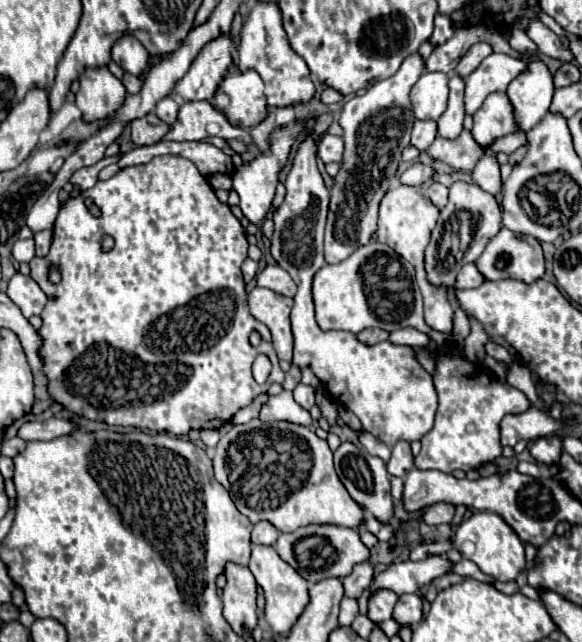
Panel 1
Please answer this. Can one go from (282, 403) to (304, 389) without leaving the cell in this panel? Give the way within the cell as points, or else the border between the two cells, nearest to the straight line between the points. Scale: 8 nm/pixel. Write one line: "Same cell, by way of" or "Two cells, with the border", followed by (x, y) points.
Two cells, with the border (292, 391), (295, 402), (297, 402), (299, 406), (305, 408), (305, 410), (309, 411)

